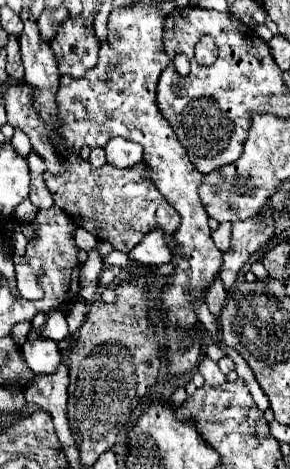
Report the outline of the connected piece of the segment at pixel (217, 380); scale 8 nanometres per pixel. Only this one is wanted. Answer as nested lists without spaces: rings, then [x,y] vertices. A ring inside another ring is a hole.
[[[208,355],[202,357],[202,361],[198,365],[198,371],[204,375],[204,379],[206,379],[206,383],[210,387],[216,387],[216,385],[224,385],[226,383],[226,375],[220,371],[218,363],[212,361]]]

